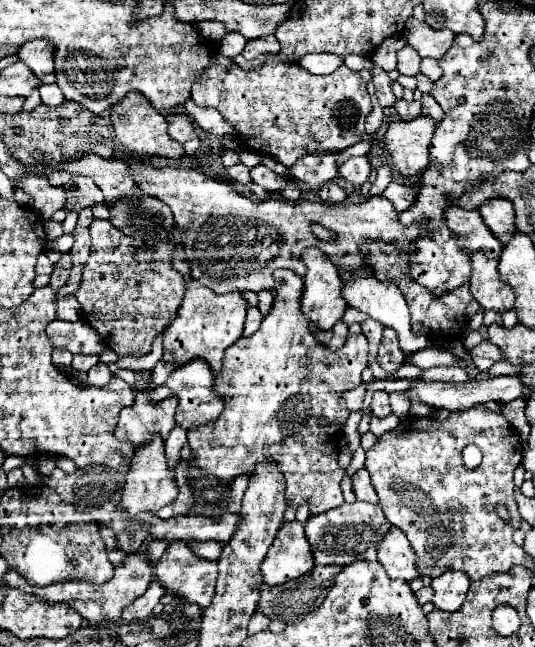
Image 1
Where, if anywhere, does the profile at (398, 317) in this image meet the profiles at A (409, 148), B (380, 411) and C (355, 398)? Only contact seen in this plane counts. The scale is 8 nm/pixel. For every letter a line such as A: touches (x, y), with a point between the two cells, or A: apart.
A: apart
B: apart
C: apart

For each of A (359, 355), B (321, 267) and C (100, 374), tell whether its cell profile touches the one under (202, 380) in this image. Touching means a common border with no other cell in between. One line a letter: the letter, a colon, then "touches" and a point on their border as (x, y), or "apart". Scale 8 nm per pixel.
A: touches (219, 413)
B: apart
C: apart

